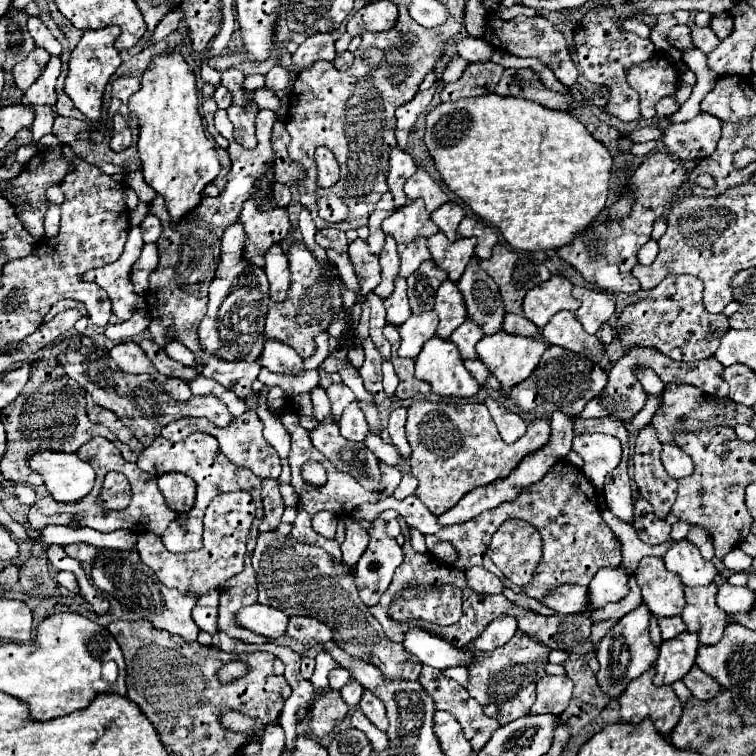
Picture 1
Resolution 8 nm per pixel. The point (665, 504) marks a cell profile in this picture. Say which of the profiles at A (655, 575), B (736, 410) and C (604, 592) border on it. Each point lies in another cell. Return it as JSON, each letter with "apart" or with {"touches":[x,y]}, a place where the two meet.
{"A":"apart","B":{"touches":[656,433]},"C":"apart"}

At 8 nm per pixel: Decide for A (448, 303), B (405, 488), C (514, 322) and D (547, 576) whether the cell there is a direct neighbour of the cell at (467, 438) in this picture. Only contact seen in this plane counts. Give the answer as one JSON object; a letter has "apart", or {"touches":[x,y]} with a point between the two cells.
{"A":"apart","B":{"touches":[416,482]},"C":"apart","D":{"touches":[425,505]}}

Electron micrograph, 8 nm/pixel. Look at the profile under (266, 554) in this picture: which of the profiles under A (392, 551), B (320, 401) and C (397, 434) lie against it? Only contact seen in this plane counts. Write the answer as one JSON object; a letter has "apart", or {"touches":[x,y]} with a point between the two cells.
{"A":{"touches":[357,589]},"B":"apart","C":"apart"}

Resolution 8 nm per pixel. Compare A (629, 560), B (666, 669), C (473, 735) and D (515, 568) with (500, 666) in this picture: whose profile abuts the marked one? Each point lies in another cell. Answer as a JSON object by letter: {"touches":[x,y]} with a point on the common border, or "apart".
{"A":"apart","B":"apart","C":{"touches":[481,707]},"D":"apart"}

